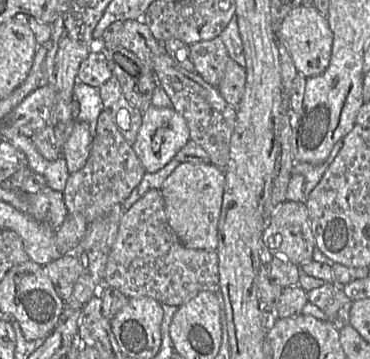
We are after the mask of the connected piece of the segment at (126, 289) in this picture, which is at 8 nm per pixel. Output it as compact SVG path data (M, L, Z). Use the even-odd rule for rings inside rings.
M151 189L122 216L115 241L108 255L103 286L119 290L127 298L151 297L161 304L180 307L201 291L218 292L220 275L216 250L185 247L169 226L160 189Z

